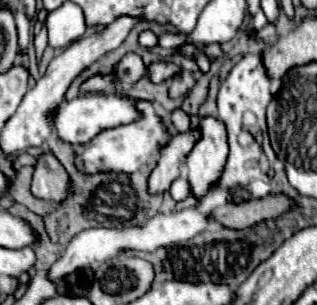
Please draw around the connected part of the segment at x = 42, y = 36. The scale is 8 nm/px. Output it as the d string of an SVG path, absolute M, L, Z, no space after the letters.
M43 24L41 31L34 37L34 46L38 62L41 60L43 52L47 45L48 45L47 29L45 24Z

